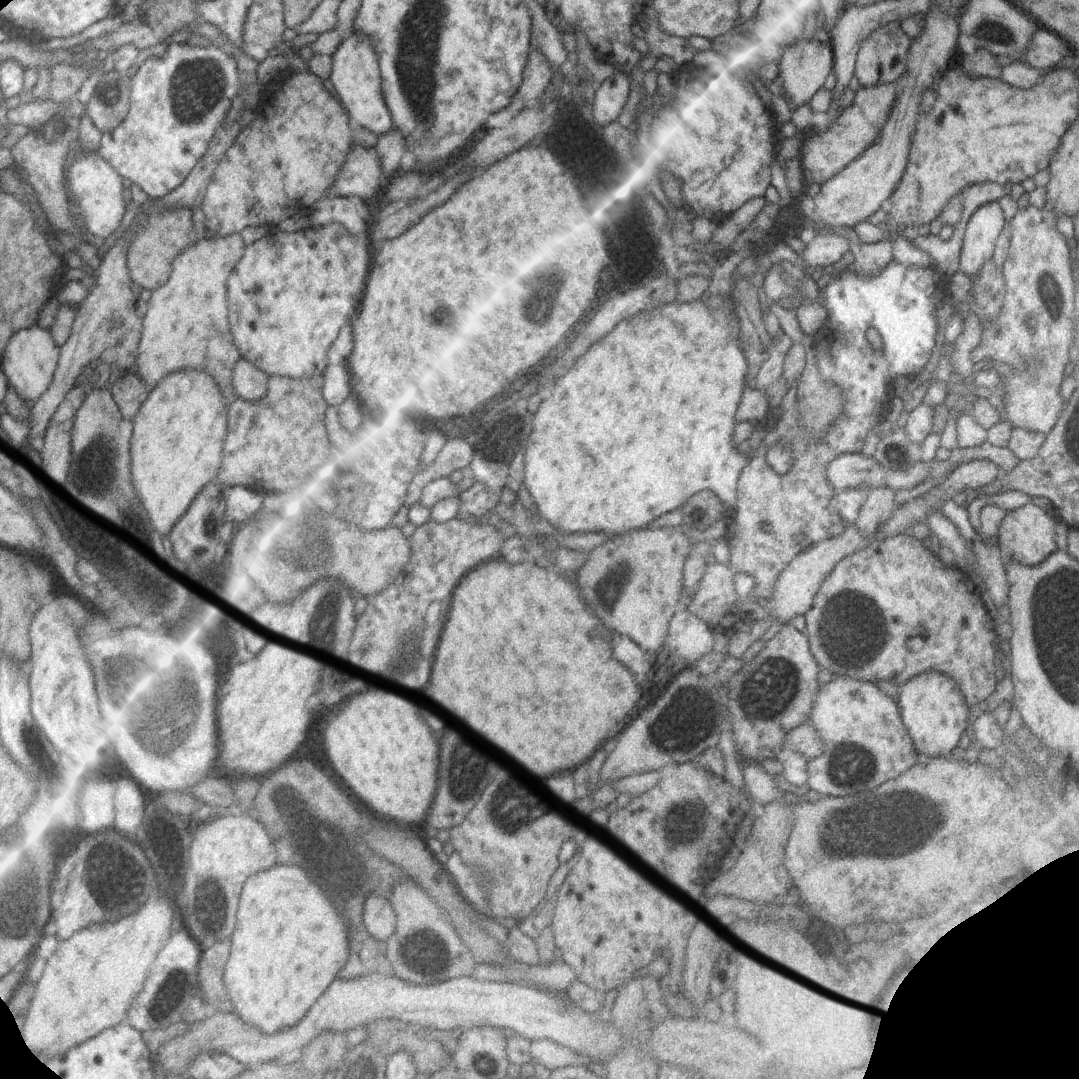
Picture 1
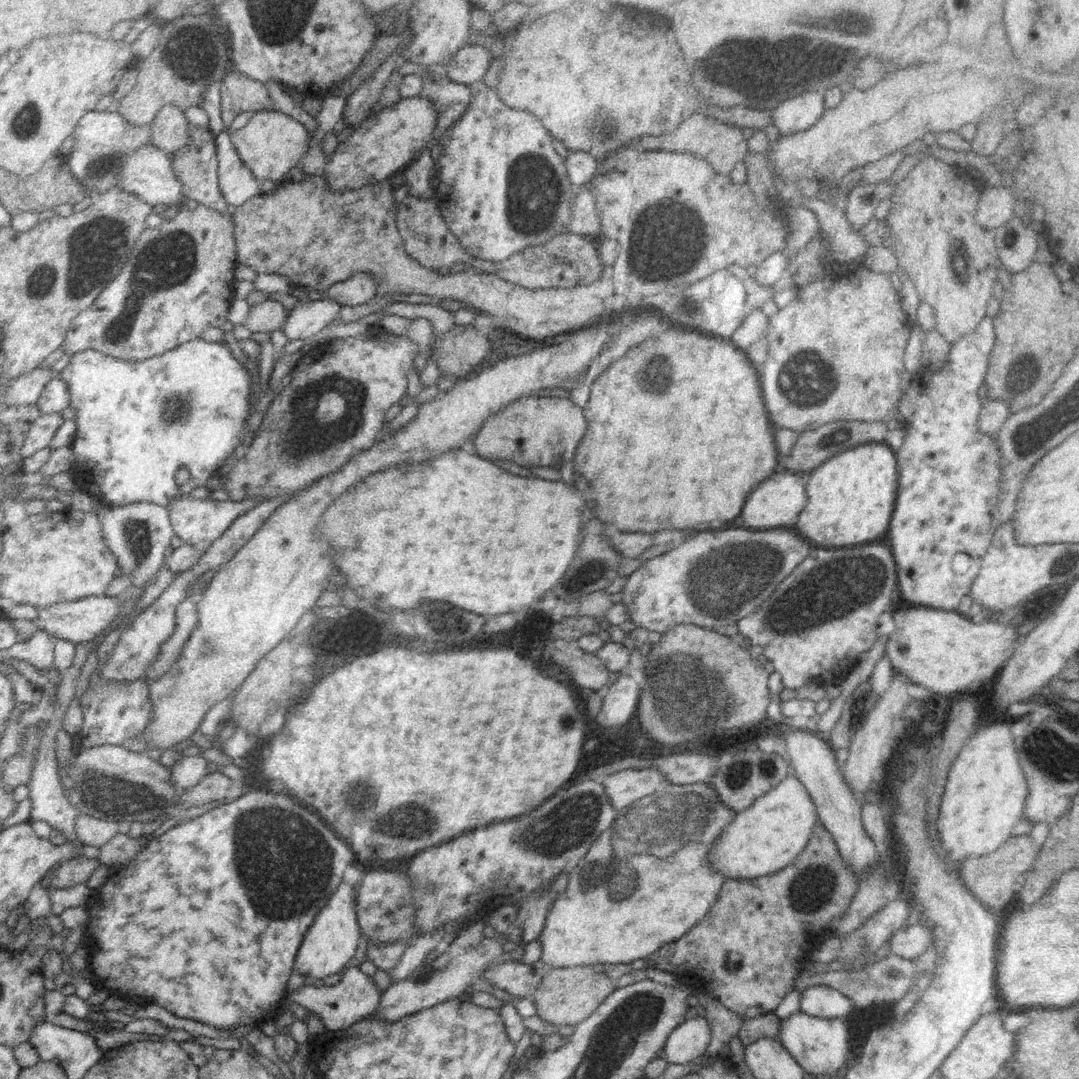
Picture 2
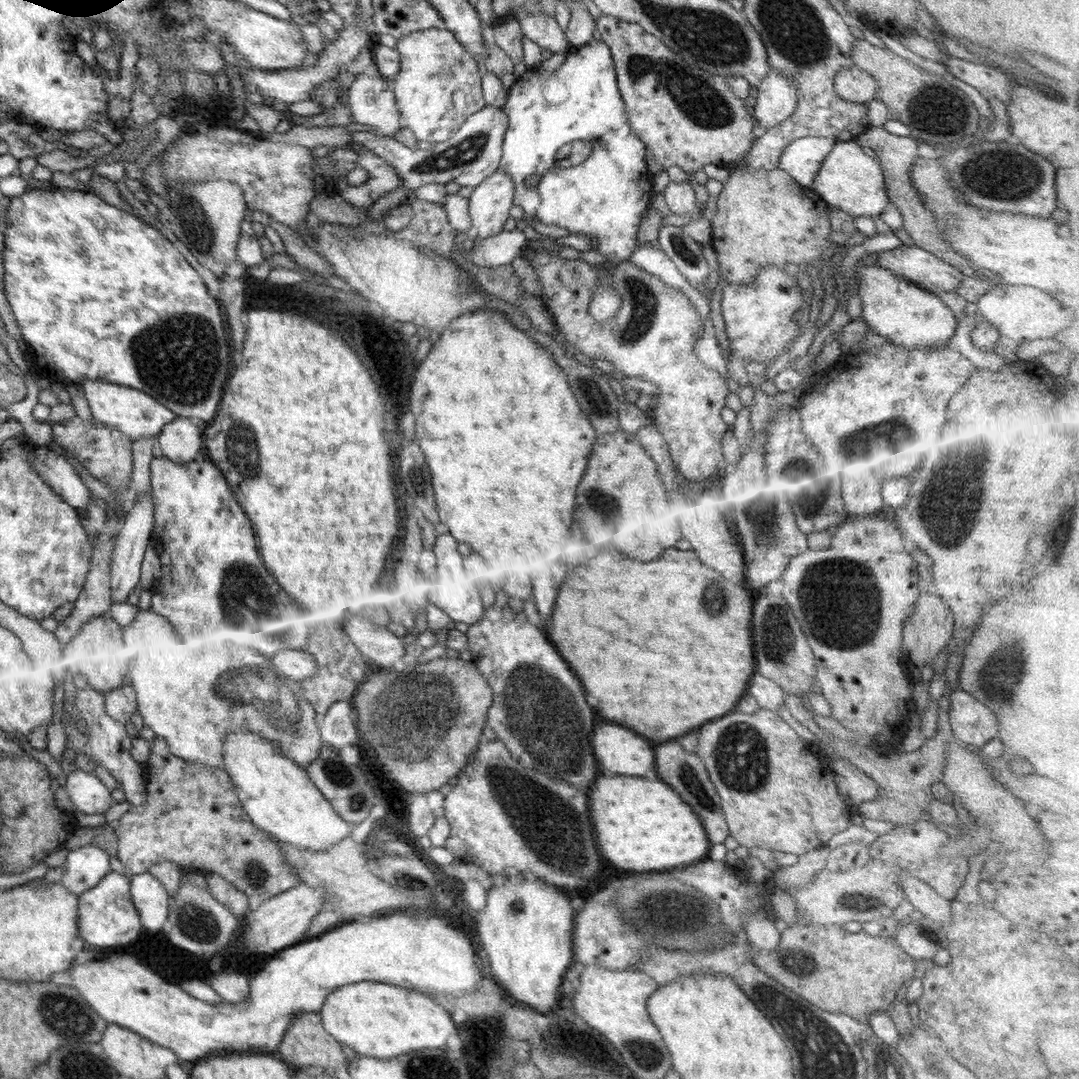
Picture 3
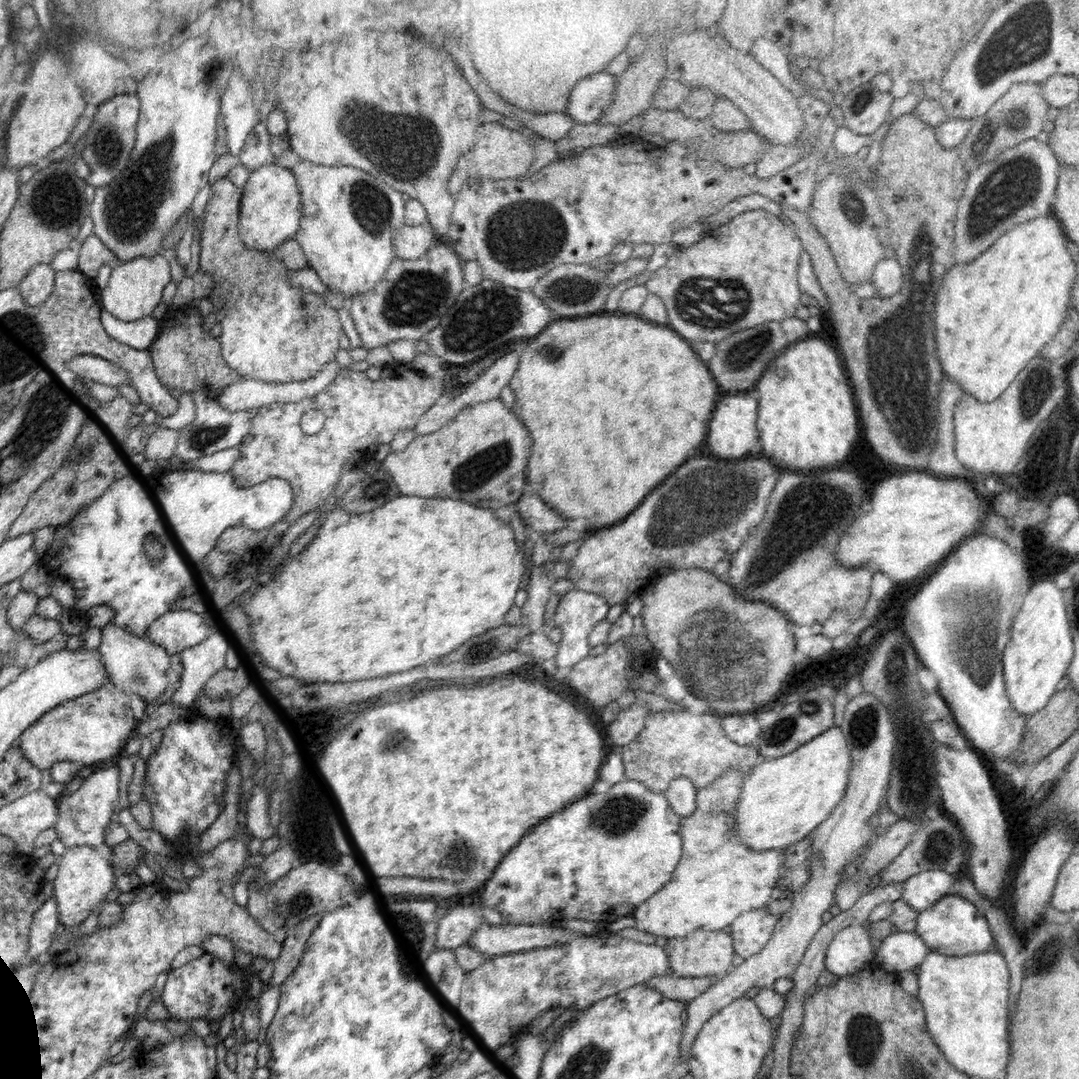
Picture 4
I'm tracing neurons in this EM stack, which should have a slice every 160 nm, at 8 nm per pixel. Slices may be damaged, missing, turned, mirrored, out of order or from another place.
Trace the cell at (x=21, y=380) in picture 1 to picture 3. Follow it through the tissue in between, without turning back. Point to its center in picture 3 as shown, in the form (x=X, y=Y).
(x=90, y=797)

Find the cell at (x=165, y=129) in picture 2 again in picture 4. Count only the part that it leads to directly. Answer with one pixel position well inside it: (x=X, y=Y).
(x=36, y=286)

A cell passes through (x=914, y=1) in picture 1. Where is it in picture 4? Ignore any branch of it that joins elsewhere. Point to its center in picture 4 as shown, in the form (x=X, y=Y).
(x=19, y=820)

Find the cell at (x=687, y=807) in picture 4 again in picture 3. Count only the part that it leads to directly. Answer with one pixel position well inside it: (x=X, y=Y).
(x=295, y=666)

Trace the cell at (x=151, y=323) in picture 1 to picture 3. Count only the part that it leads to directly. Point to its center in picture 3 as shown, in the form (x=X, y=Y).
(x=196, y=695)

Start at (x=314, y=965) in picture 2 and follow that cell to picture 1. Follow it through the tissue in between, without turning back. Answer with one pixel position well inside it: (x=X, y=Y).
(x=355, y=81)

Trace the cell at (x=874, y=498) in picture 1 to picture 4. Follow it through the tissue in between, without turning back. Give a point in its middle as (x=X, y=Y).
(x=247, y=392)

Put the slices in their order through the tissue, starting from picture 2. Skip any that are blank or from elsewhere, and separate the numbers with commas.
2, 3, 4, 1

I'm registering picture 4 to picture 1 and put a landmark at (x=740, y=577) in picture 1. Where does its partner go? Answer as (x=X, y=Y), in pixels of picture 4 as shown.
(x=378, y=418)

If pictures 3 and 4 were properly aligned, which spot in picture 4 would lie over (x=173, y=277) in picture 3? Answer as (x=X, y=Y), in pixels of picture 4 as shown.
(x=339, y=928)

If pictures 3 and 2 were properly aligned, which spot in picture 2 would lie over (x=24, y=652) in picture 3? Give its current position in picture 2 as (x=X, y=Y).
(x=535, y=1071)

